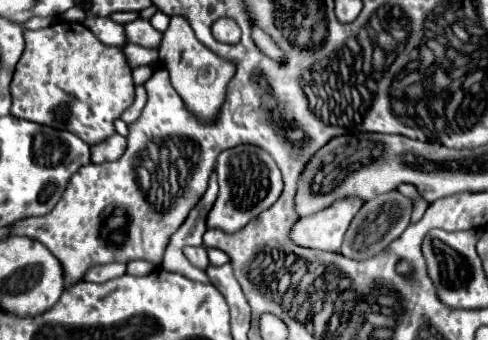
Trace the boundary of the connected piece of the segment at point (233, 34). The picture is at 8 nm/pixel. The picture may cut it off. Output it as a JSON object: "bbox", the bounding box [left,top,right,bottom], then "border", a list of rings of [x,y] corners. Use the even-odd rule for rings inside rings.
{"bbox":[212,19,240,43],"border":[[[218,19],[212,25],[212,35],[222,43],[238,43],[240,41],[240,27],[232,19]]]}

